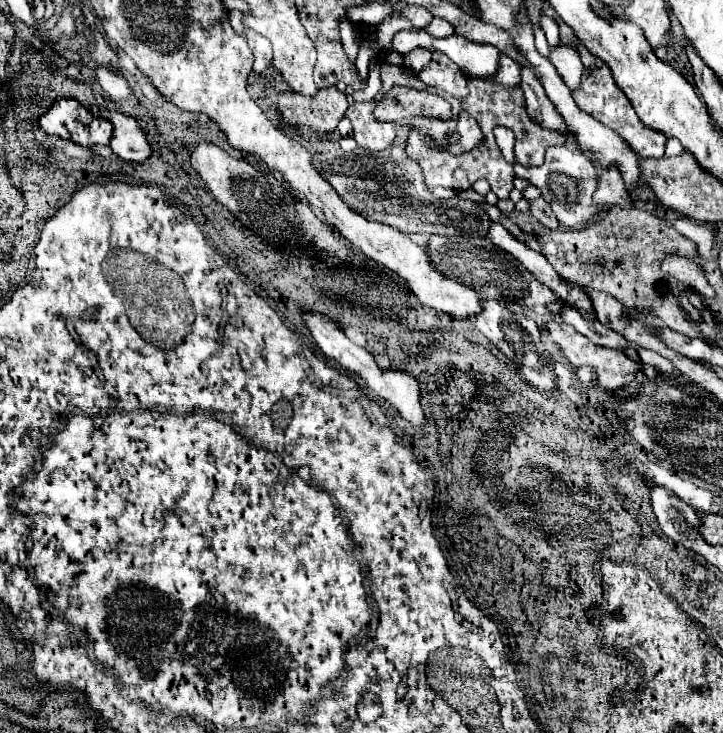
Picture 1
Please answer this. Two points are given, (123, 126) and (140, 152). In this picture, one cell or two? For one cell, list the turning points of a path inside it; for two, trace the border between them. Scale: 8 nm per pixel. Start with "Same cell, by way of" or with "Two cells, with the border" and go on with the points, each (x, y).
Same cell, by way of (144, 152)

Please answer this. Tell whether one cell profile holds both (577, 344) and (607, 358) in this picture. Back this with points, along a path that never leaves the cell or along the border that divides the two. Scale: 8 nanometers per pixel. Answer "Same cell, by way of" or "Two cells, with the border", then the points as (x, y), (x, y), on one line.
Same cell, by way of (604, 358)

